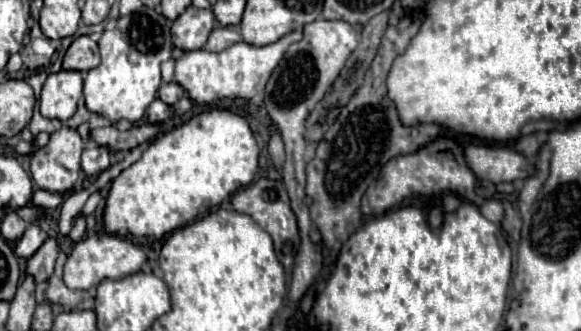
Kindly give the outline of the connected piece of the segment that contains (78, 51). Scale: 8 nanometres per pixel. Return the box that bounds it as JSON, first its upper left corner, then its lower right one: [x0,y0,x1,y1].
[62,37,100,73]

